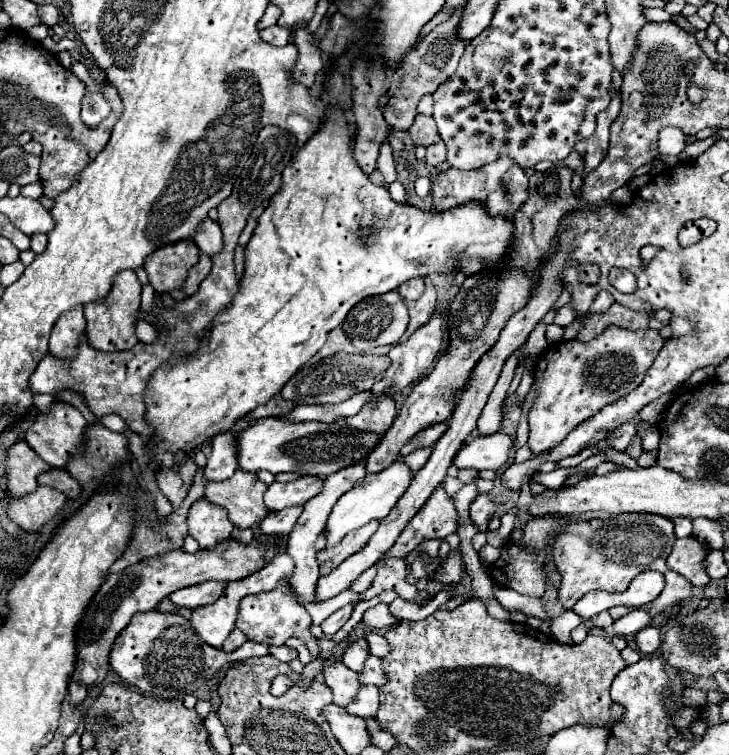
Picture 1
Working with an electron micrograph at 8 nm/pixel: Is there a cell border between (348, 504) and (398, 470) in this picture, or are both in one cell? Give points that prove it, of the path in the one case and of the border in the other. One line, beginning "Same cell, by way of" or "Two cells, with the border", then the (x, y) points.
Same cell, by way of (374, 493)

